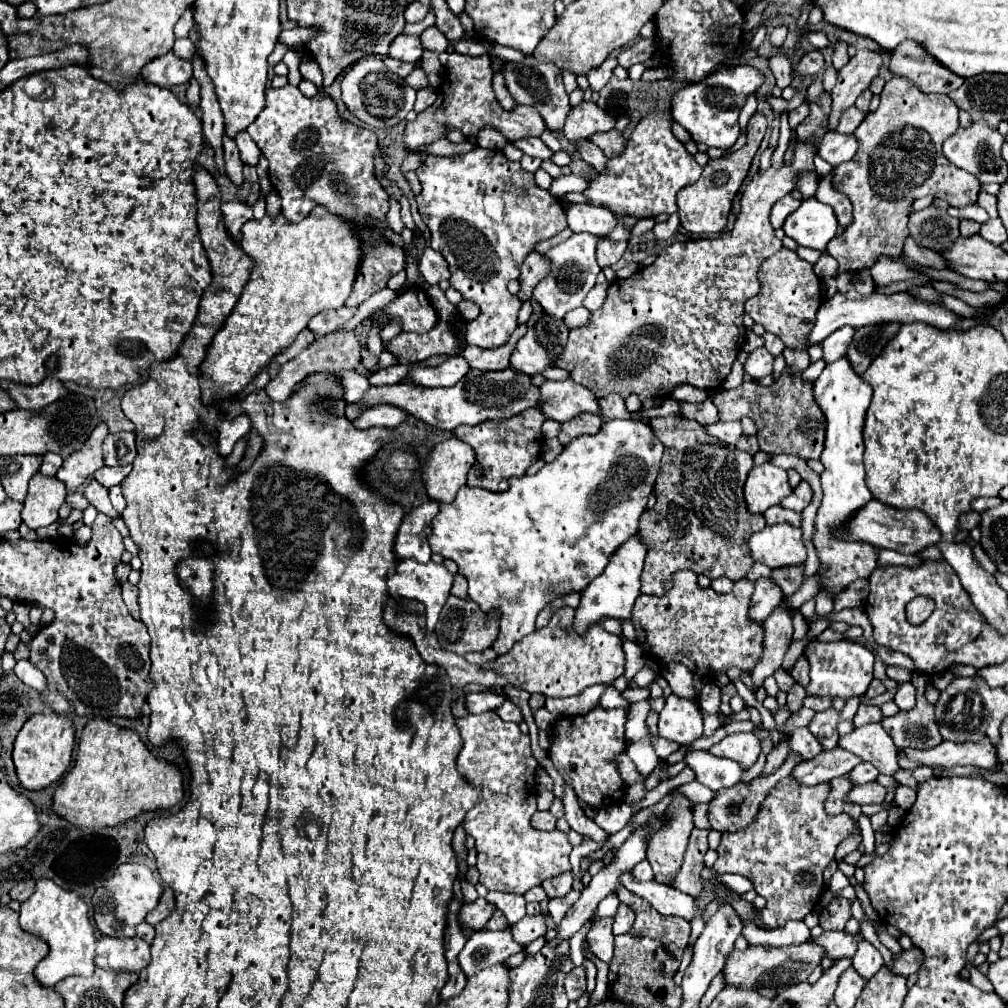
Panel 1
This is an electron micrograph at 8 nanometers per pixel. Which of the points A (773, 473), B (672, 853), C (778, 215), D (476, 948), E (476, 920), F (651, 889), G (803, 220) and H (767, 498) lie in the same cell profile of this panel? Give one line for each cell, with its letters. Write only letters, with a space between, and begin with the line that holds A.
A H
B
C
D
E
F
G

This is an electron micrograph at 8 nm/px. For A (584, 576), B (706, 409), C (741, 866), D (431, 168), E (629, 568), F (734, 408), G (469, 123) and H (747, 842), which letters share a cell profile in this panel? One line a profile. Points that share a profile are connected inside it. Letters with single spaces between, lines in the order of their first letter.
A
B
C H
D
E
F
G

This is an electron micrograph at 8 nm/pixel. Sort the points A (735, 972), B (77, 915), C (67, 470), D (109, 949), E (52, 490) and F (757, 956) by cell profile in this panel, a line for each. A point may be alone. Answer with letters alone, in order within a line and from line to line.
A F
B
C
D
E

